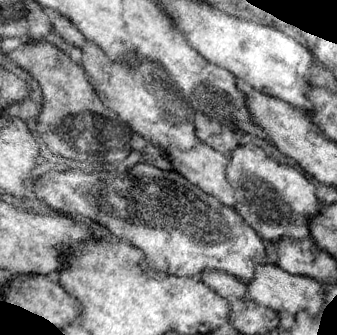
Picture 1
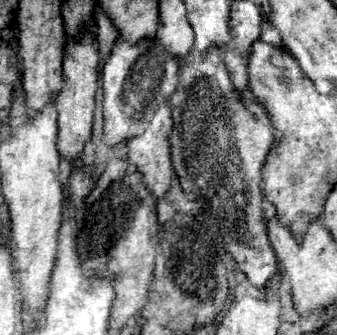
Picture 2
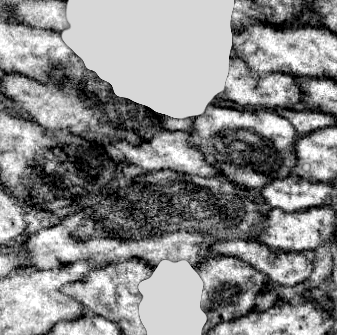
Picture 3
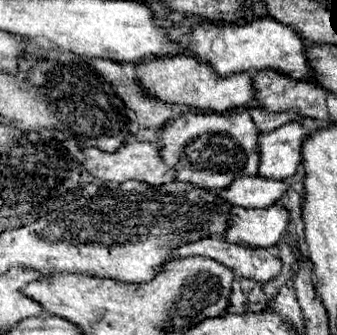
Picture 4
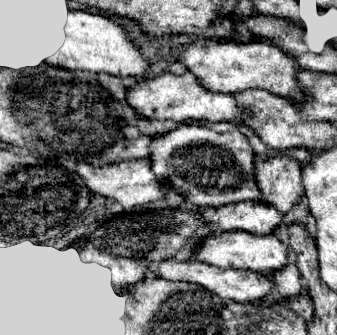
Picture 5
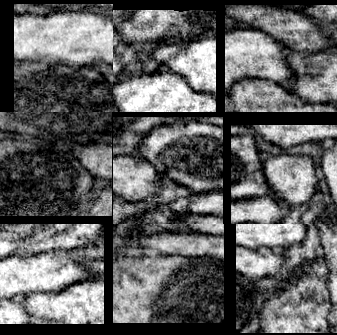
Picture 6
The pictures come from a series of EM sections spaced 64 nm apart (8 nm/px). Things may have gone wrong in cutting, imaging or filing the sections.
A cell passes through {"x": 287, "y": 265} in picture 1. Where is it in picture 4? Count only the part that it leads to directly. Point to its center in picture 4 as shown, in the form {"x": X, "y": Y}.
{"x": 249, "y": 192}

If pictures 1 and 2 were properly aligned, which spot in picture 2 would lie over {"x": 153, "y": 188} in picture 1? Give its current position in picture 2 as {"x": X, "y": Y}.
{"x": 198, "y": 164}

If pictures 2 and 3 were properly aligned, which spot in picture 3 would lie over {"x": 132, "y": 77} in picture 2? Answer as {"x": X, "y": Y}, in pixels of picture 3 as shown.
{"x": 268, "y": 144}

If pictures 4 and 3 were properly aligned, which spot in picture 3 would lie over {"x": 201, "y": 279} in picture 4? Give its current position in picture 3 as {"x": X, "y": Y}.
{"x": 218, "y": 283}

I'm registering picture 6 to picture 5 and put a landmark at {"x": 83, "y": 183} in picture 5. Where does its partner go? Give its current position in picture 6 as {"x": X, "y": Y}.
{"x": 90, "y": 167}

